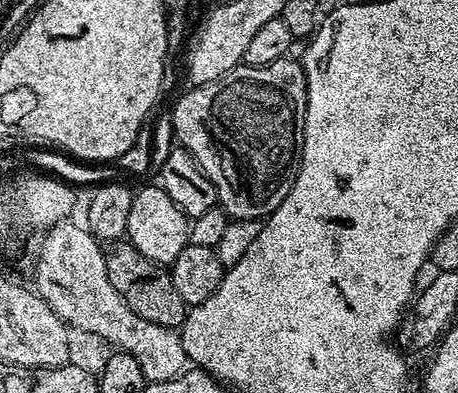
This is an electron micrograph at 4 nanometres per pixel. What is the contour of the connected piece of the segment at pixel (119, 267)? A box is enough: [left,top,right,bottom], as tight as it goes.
[105,242,189,329]

